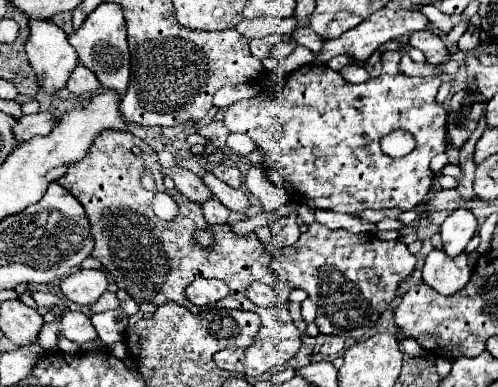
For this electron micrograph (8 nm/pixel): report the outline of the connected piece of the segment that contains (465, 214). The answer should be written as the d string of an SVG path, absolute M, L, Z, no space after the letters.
M455 209L441 225L441 239L443 239L443 251L447 251L449 257L457 257L465 251L467 243L477 233L477 219L469 209Z

